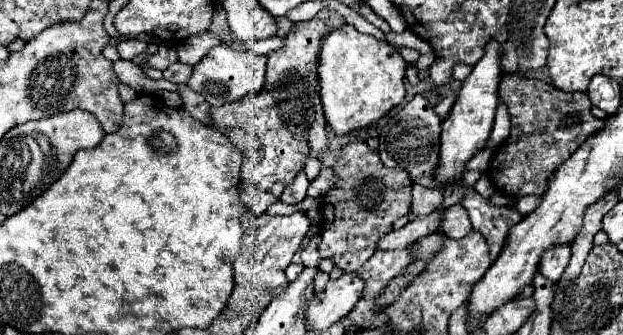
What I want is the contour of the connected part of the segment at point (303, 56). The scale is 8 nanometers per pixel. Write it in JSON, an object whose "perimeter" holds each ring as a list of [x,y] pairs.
{"perimeter":[[[318,19],[294,23],[292,31],[286,35],[284,47],[268,53],[264,89],[240,101],[211,108],[212,125],[220,131],[226,133],[228,129],[240,127],[250,135],[254,133],[254,137],[262,143],[262,161],[250,171],[250,179],[256,189],[268,191],[276,181],[292,181],[292,177],[304,167],[306,155],[318,157],[326,149],[326,121],[320,109],[316,85],[316,57],[320,51],[320,39],[330,31],[326,25],[326,21]]]}

